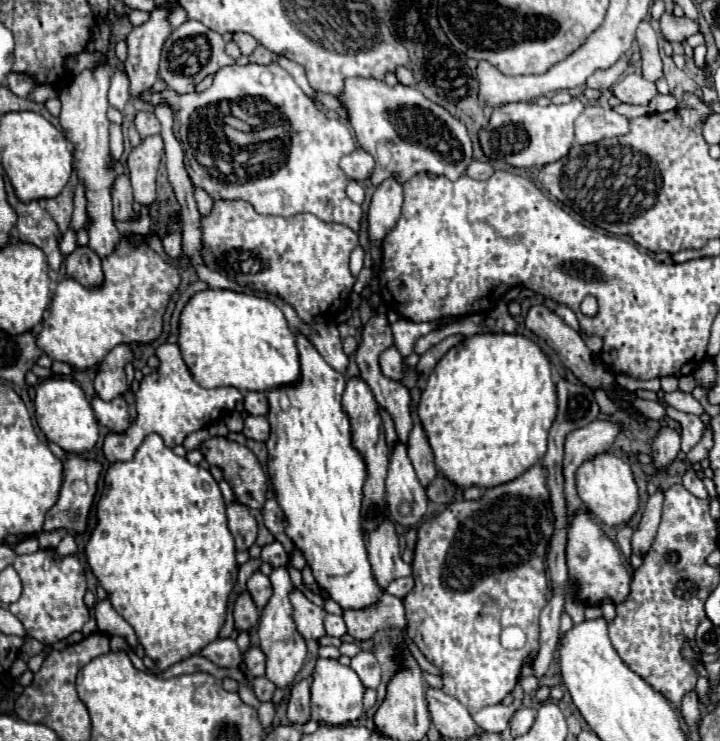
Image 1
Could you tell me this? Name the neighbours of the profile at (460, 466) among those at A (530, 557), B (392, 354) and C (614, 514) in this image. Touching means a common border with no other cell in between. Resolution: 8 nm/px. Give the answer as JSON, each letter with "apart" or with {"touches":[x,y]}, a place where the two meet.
{"A":{"touches":[511,479]},"B":"apart","C":"apart"}

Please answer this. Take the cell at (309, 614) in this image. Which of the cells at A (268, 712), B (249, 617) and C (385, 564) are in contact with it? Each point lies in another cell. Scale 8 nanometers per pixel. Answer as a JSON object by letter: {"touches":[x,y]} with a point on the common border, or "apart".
{"A":"apart","B":"apart","C":"apart"}

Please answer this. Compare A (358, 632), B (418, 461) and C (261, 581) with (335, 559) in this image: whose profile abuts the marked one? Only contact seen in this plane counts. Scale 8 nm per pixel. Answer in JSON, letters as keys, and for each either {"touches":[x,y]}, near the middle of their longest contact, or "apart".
{"A":{"touches":[368,607]},"B":"apart","C":"apart"}

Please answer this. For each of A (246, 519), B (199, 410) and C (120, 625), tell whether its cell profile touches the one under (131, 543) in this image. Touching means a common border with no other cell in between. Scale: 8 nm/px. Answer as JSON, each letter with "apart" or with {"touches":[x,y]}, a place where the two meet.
{"A":{"touches":[229,528]},"B":{"touches":[141,444]},"C":{"touches":[124,619]}}

